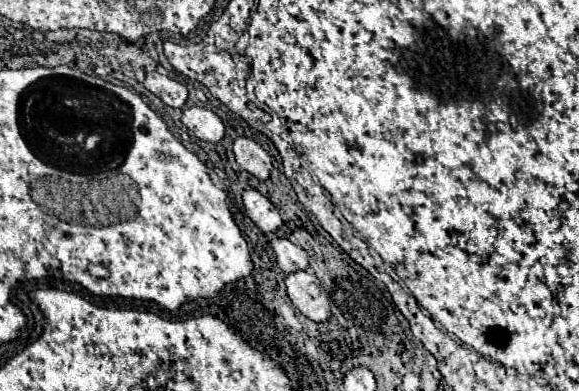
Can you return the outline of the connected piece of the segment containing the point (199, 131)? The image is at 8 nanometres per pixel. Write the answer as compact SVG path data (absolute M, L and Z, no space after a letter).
M184 108L182 114L182 124L198 138L204 142L220 142L224 138L224 124L222 120L206 108Z

